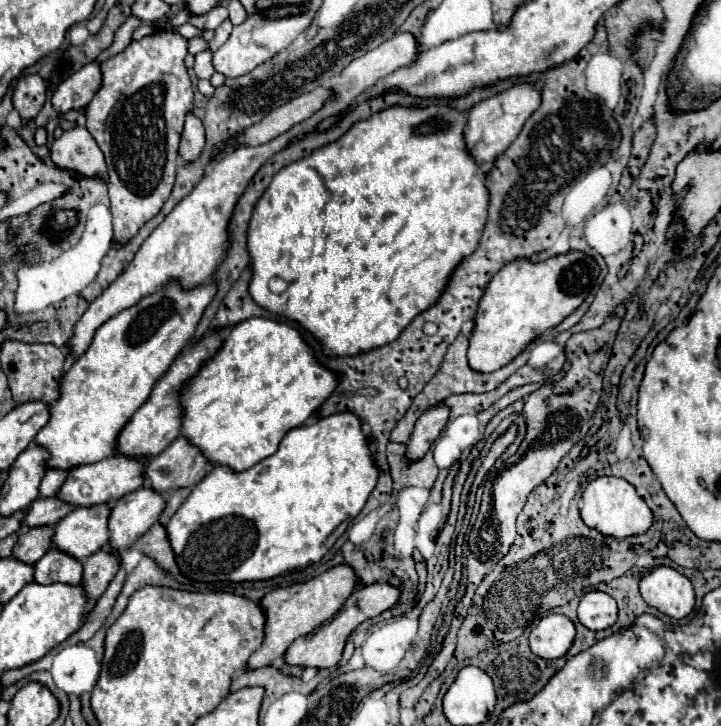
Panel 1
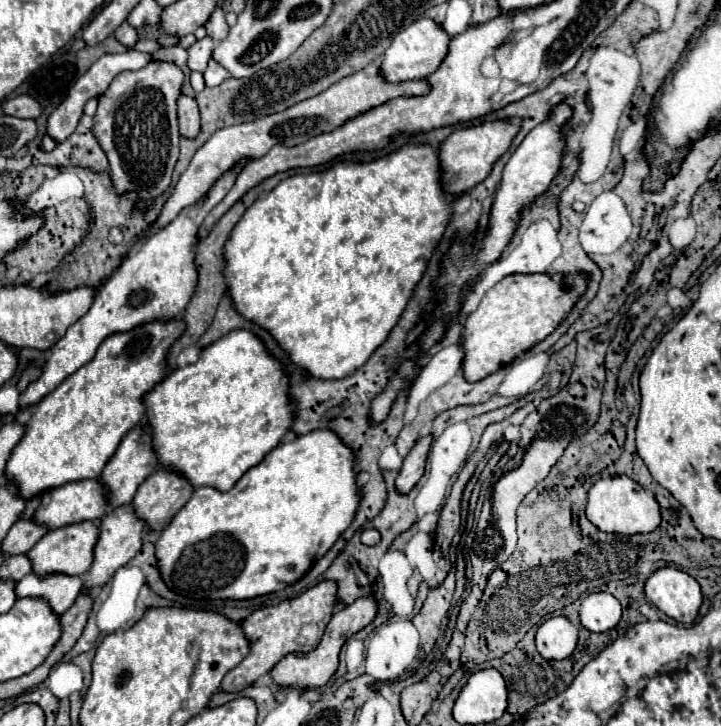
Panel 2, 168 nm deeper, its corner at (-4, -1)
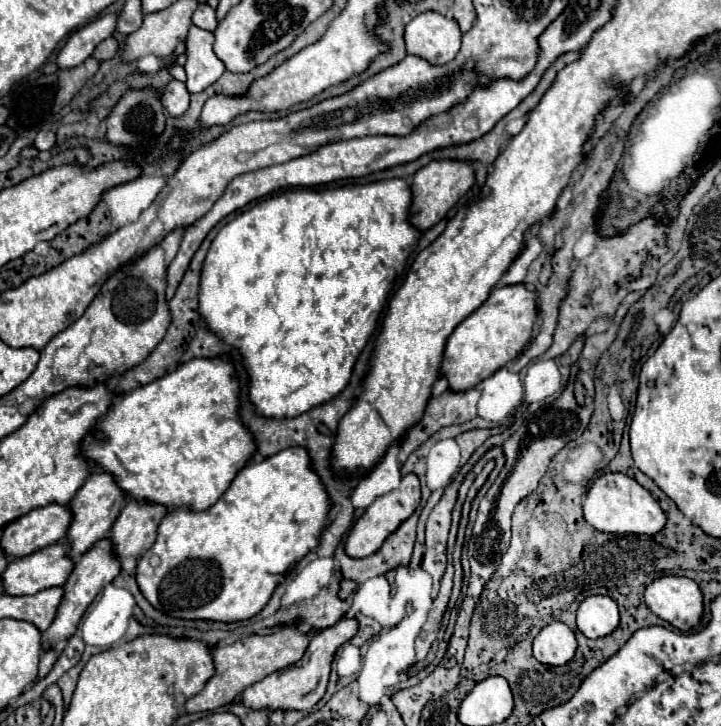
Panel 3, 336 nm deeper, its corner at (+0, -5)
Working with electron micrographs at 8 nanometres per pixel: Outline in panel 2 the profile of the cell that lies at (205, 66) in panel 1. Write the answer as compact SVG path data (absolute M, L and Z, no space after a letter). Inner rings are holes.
M203 37L203 39L195 41L195 43L187 49L187 53L189 53L187 67L189 67L191 71L203 73L203 71L207 69L207 61L209 61L209 57L211 57L211 53L213 53L213 47L215 47L215 41L213 41L211 37Z

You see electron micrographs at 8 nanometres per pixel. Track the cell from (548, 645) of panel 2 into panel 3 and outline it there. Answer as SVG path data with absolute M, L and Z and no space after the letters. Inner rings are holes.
M551 623L533 641L533 657L545 665L565 665L575 655L575 633L565 623Z

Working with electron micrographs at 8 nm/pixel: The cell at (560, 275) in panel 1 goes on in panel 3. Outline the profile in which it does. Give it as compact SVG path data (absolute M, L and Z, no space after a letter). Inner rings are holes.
M523 283L495 287L489 299L461 321L447 339L441 375L449 379L451 391L467 391L505 367L529 343L537 321L537 293Z

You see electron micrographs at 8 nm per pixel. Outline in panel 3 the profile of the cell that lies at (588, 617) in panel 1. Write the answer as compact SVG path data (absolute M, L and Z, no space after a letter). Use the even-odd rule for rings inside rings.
M587 597L577 609L577 627L589 639L613 633L619 625L617 603L611 597Z

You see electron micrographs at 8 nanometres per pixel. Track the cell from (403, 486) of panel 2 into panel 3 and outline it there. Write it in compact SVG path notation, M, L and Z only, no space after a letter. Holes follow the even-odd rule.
M407 473L403 479L401 479L401 485L399 489L395 491L389 491L381 497L377 497L369 507L367 511L363 513L363 517L357 519L357 523L351 527L349 531L349 537L347 537L347 543L345 543L345 553L349 557L367 557L371 553L375 553L375 549L379 549L379 545L383 545L383 541L387 539L389 533L393 533L417 507L419 503L419 497L421 497L421 491L419 491L419 479L415 473Z

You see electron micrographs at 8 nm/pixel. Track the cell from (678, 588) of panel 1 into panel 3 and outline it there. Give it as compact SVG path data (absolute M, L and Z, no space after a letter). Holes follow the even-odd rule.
M663 575L645 589L645 605L679 631L699 625L703 615L703 595L693 579Z

